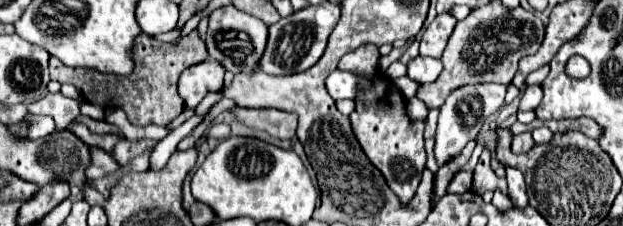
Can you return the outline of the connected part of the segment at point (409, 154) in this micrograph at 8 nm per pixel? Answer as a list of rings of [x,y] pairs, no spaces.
[[[365,43],[363,47],[355,49],[353,53],[347,53],[339,61],[339,69],[351,71],[351,73],[371,81],[369,89],[357,91],[355,111],[349,115],[351,127],[353,127],[353,133],[355,133],[361,149],[369,157],[369,161],[383,173],[389,187],[399,195],[399,199],[403,199],[403,203],[407,203],[415,195],[417,185],[421,181],[421,173],[425,169],[425,145],[423,145],[425,119],[413,121],[407,115],[405,99],[403,99],[401,91],[395,87],[395,83],[391,79],[387,79],[385,75],[383,77],[379,75],[379,57],[381,57],[379,49],[375,45]]]

